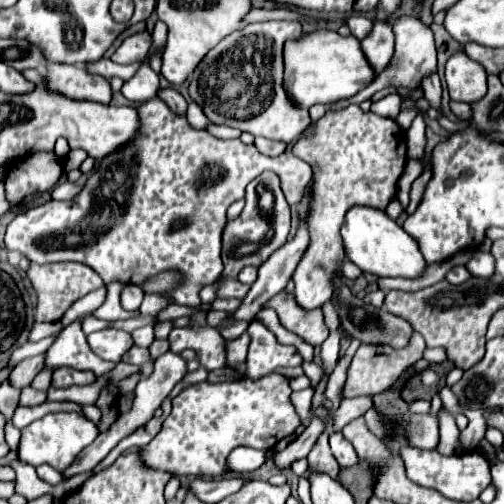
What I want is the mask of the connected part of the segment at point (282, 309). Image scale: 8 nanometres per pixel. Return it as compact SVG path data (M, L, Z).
M280 291L276 293L272 299L268 299L264 303L264 309L274 309L278 313L278 319L280 323L300 335L306 343L310 345L322 345L324 339L328 337L328 327L324 323L324 315L322 315L322 309L302 309L294 295L292 293L286 293L286 291Z

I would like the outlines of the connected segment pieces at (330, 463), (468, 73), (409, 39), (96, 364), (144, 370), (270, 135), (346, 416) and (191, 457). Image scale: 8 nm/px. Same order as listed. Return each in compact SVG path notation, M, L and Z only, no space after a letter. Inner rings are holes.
M324 431L322 435L320 435L320 439L316 441L316 445L314 445L314 449L310 451L310 455L308 455L308 467L312 469L312 467L316 467L316 469L320 469L320 471L324 471L324 473L328 473L328 475L332 475L334 479L338 479L340 477L340 465L336 463L336 459L334 459L334 455L330 453L330 445L328 445L328 431Z
M456 53L446 63L446 83L452 101L476 103L488 91L486 71L466 53Z
M400 15L394 19L394 27L396 27L396 51L394 57L390 59L388 67L378 75L376 83L372 87L366 87L364 91L356 93L352 99L341 100L331 106L332 110L343 109L350 104L360 104L364 99L370 99L376 91L386 89L386 87L396 87L396 89L406 89L406 91L420 91L422 89L422 81L436 73L436 45L434 45L434 33L432 29L422 23L418 17L414 15Z
M80 319L64 327L56 337L56 341L52 343L52 347L44 353L44 369L74 367L74 369L90 369L96 375L102 375L112 371L114 365L116 363L108 363L90 351Z
M134 345L134 347L126 353L124 361L126 361L126 363L132 363L132 365L138 365L142 377L152 375L152 371L154 371L154 361L152 361L150 351L148 351L146 347L136 347L136 345Z
M266 21L250 23L244 31L236 31L222 39L196 67L190 83L190 97L202 107L204 115L218 125L238 127L254 137L266 137L272 141L292 143L308 127L308 109L300 109L292 103L284 89L284 43L300 39L302 25L294 21ZM220 61L230 61L228 67L220 67Z
M356 397L356 399L342 399L340 407L334 411L334 431L340 431L344 425L354 421L362 415L368 407L372 407L372 397Z
M266 375L260 383L252 383L250 379L240 379L234 383L218 383L212 385L208 381L190 385L182 389L178 397L172 401L172 413L162 423L162 431L152 439L150 445L144 447L142 459L150 463L150 467L164 469L172 475L224 475L226 457L238 445L250 445L254 449L272 449L276 443L294 433L300 425L300 417L290 403L292 389L288 387L288 377L284 375Z

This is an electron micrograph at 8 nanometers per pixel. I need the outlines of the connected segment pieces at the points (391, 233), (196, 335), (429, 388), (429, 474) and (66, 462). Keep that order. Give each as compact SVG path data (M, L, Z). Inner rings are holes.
M352 207L346 213L342 239L348 261L356 263L364 273L374 273L378 277L416 279L426 271L426 259L420 253L416 239L406 235L406 231L392 221L386 211L376 211L372 207Z
M206 313L194 315L191 327L174 328L168 340L174 353L194 349L200 365L208 371L224 367L224 339L218 329L206 325Z
M450 363L434 365L422 373L416 373L406 381L406 387L402 389L402 397L406 403L412 403L416 399L430 401L436 391L440 391L446 385L446 375L452 369Z
M406 445L406 447L400 449L400 455L406 463L406 475L414 483L420 483L424 487L434 487L436 491L440 491L448 499L474 501L492 481L490 479L490 465L482 457L480 451L468 451L468 453L462 453L462 455L444 457L438 451L428 451L428 449L420 449L420 447L414 447L414 445Z
M64 411L48 413L42 419L32 421L28 427L22 429L18 457L32 467L46 463L54 467L56 471L64 473L74 463L74 459L80 455L80 451L86 449L96 437L98 437L98 427L90 419L76 415L76 413L64 413Z

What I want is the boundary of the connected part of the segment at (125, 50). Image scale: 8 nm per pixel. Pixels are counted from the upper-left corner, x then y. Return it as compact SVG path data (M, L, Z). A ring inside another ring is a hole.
M150 31L134 33L134 35L130 35L130 37L126 37L122 41L122 45L112 53L110 59L114 63L134 63L134 61L142 61L142 59L146 59L150 47L152 47L152 33Z

